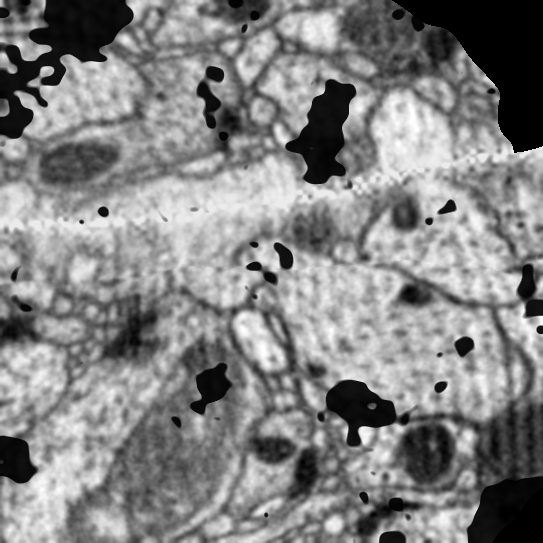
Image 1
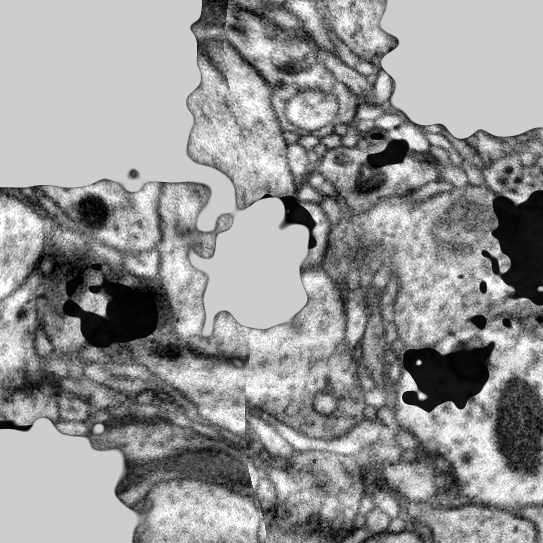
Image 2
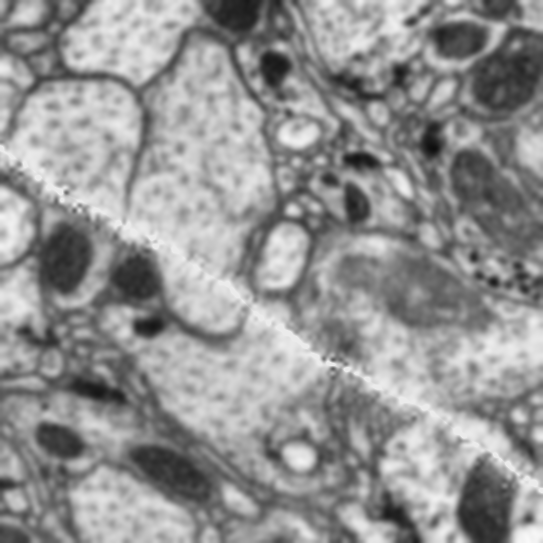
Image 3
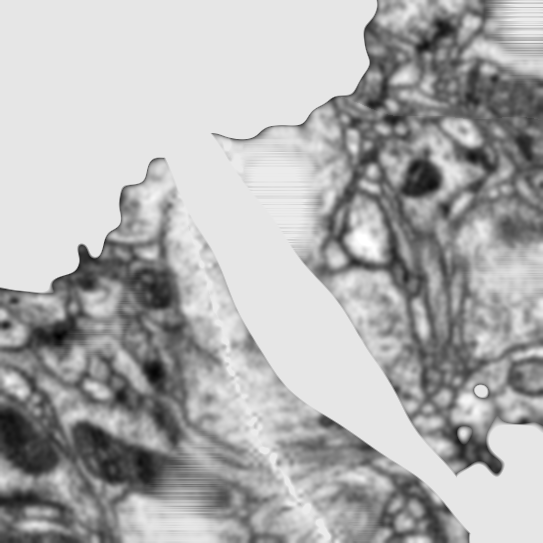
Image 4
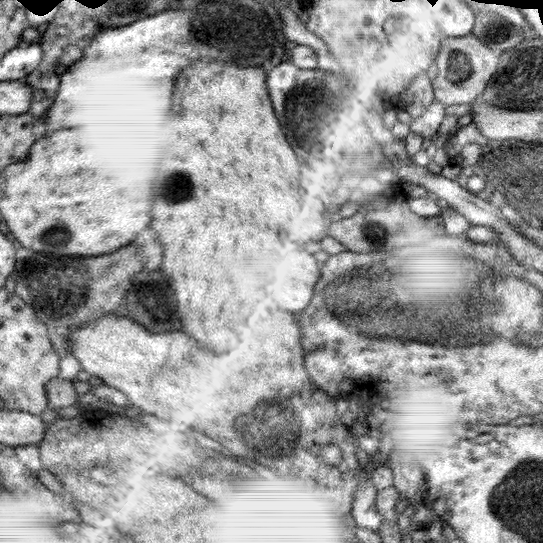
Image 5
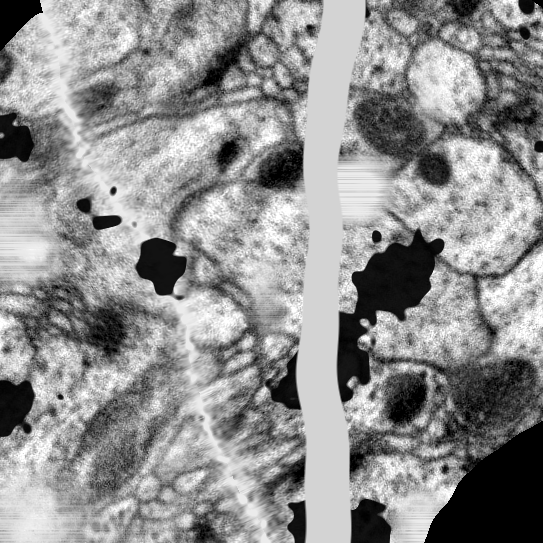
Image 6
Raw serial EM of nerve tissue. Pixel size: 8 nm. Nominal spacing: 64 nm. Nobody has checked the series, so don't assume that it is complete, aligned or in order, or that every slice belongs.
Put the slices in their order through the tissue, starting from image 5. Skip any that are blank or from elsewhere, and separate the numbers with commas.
5, 1, 6, 3, 2, 4

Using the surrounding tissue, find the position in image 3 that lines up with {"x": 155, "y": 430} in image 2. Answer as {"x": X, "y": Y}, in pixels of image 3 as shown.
{"x": 113, "y": 409}

